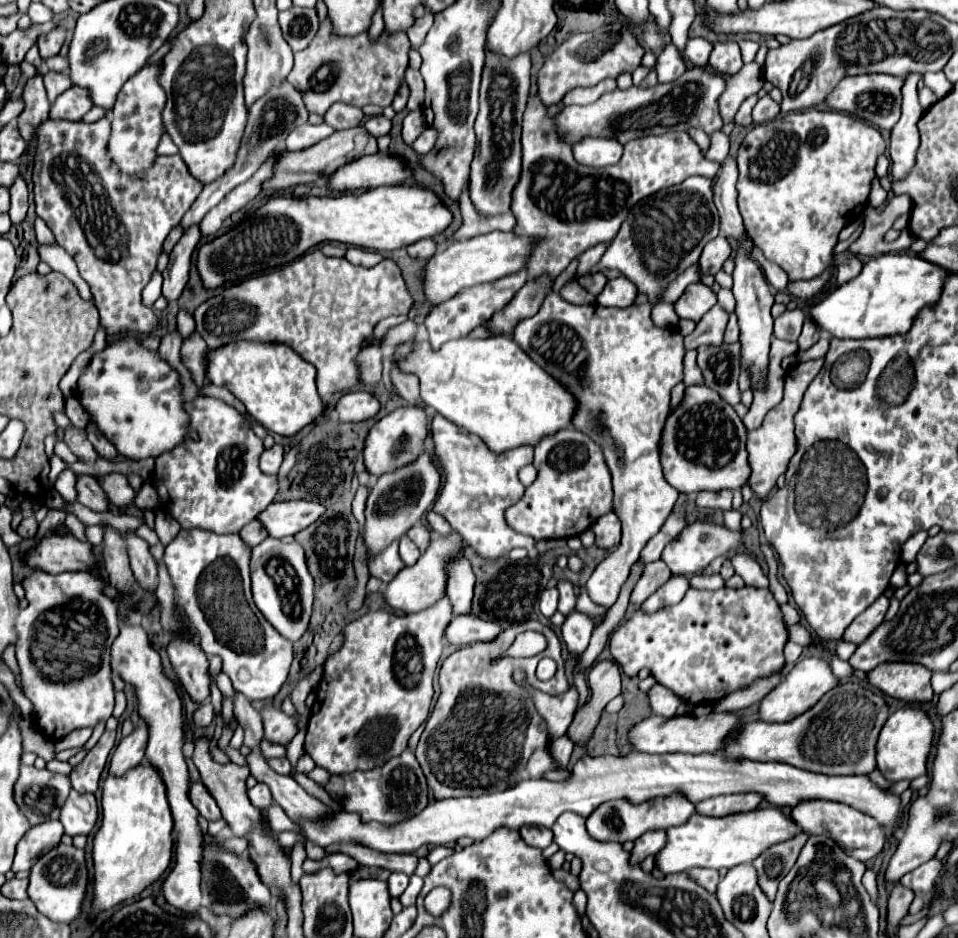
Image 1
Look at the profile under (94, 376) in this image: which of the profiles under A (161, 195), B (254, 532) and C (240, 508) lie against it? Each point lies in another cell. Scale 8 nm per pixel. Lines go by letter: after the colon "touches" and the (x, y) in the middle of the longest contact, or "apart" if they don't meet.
A: touches (125, 334)
B: apart
C: touches (189, 418)

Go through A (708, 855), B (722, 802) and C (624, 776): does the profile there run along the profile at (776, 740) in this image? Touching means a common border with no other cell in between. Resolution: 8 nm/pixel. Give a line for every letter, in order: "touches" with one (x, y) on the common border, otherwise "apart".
A: apart
B: apart
C: touches (793, 766)

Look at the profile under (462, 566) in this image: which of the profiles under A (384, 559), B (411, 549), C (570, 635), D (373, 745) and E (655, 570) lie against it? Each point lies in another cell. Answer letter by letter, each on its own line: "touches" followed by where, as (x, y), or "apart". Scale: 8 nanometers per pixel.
A: apart
B: apart
C: apart
D: touches (451, 603)
E: apart

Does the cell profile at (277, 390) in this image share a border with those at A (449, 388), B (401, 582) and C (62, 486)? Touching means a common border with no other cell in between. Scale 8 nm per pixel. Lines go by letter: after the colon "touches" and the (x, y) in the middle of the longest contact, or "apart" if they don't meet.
A: apart
B: apart
C: apart

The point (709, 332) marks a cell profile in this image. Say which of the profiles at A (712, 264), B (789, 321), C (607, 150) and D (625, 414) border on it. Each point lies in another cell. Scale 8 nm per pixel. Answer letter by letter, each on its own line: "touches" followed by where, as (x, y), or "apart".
A: apart
B: apart
C: apart
D: touches (684, 344)

